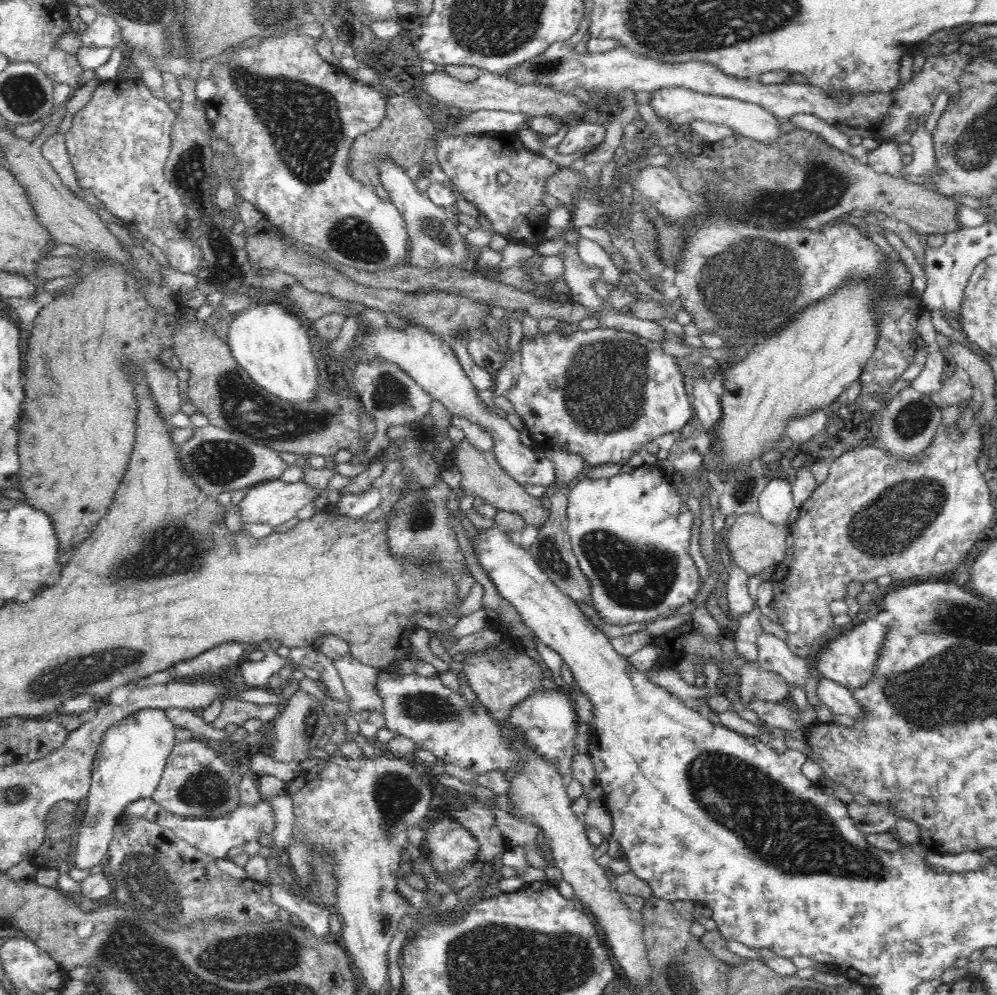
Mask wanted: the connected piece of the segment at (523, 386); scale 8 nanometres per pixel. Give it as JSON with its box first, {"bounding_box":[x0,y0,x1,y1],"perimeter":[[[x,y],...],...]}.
{"bounding_box":[506,328,693,465],"perimeter":[[[595,328],[594,330],[580,330],[575,329],[571,334],[561,332],[560,330],[553,330],[545,334],[538,331],[533,338],[524,337],[521,340],[520,347],[520,362],[522,372],[517,376],[516,386],[510,391],[506,399],[514,407],[516,413],[524,423],[525,429],[533,441],[533,446],[541,453],[544,450],[558,449],[567,450],[568,452],[575,452],[584,459],[587,465],[602,465],[602,464],[618,464],[627,463],[636,452],[644,448],[647,443],[653,442],[659,436],[667,433],[677,432],[688,424],[688,420],[692,418],[693,405],[690,405],[686,391],[684,391],[684,381],[682,381],[682,371],[675,363],[675,358],[664,353],[660,343],[656,341],[646,340],[641,336],[624,332],[620,329],[614,328]]]}

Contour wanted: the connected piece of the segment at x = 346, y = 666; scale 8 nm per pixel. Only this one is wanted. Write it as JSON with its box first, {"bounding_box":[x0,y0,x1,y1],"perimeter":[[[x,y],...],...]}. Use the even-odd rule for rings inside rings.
{"bounding_box":[333,653,385,740],"perimeter":[[[351,653],[342,655],[333,660],[334,666],[339,672],[340,678],[348,695],[351,697],[350,711],[348,714],[353,716],[359,724],[359,734],[365,736],[368,740],[374,738],[375,734],[381,728],[385,727],[383,715],[382,699],[378,695],[377,674],[380,669],[358,662]]]}

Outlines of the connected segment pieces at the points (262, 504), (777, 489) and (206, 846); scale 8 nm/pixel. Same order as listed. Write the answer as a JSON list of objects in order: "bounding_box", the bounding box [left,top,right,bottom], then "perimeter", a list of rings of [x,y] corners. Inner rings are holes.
[{"bounding_box":[238,479,322,527],"perimeter":[[[274,479],[254,485],[238,504],[242,522],[246,522],[246,524],[270,524],[272,527],[280,526],[284,522],[292,520],[296,516],[296,511],[308,502],[319,502],[322,491],[314,490],[303,481],[288,483]]]},{"bounding_box":[758,474,794,526],"perimeter":[[[775,474],[764,487],[758,499],[758,512],[774,526],[790,526],[788,516],[794,508],[792,485]]]},{"bounding_box":[122,797,275,859],"perimeter":[[[146,797],[133,800],[123,810],[122,815],[146,818],[150,822],[168,827],[182,838],[182,840],[190,844],[190,846],[216,859],[226,858],[228,850],[232,850],[236,846],[244,846],[251,840],[258,841],[260,833],[271,833],[275,825],[273,810],[268,801],[260,801],[251,806],[240,801],[233,811],[227,812],[225,815],[219,816],[218,818],[203,819],[174,815],[158,805],[152,797]]]}]

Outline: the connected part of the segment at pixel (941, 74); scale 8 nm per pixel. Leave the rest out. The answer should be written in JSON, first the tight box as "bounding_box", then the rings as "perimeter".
{"bounding_box":[504,41,969,143],"perimeter":[[[566,41],[551,44],[545,52],[536,58],[530,58],[522,66],[512,68],[504,74],[516,84],[543,84],[560,92],[574,92],[584,88],[589,94],[597,96],[613,95],[620,97],[623,90],[634,92],[652,92],[657,88],[679,86],[702,94],[737,98],[764,107],[777,118],[790,119],[796,114],[814,114],[824,122],[839,127],[848,137],[861,136],[873,138],[878,143],[894,141],[896,136],[909,130],[912,116],[928,117],[938,94],[949,92],[950,101],[960,96],[959,78],[969,66],[967,54],[954,51],[950,54],[933,55],[926,58],[926,63],[918,72],[912,73],[912,79],[900,83],[891,93],[856,93],[853,95],[828,95],[822,88],[812,84],[795,84],[785,82],[764,84],[756,79],[728,76],[706,62],[691,61],[685,64],[668,64],[644,58],[634,54],[625,46],[618,46],[603,53],[578,53],[568,46]]]}

